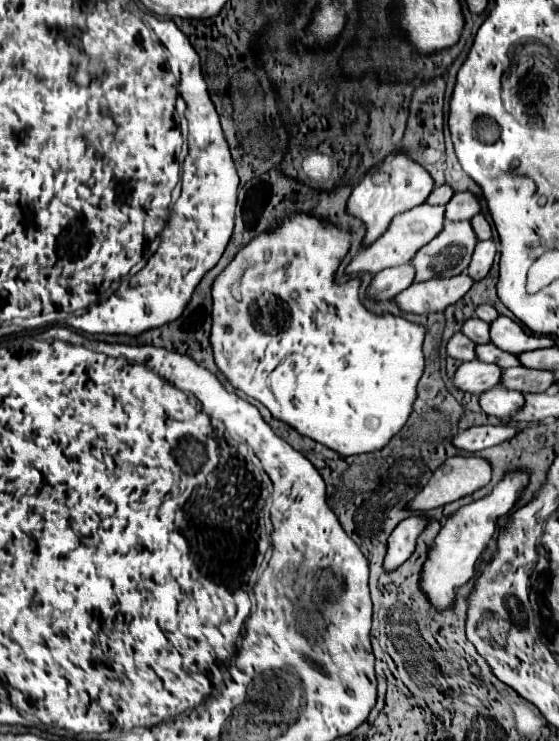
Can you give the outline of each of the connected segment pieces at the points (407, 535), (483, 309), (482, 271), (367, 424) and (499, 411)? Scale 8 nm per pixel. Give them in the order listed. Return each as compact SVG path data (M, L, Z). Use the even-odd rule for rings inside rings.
M409 516L393 530L387 542L387 556L383 562L383 568L387 572L397 570L405 560L409 560L415 550L415 540L423 532L425 524L427 520L423 516Z
M483 304L483 306L475 308L475 316L477 316L477 318L481 318L483 322L493 322L493 320L495 320L499 314L497 314L497 310L495 310L493 306Z
M485 240L485 242L477 242L475 246L475 252L471 256L471 264L467 266L467 274L473 278L473 280L481 280L483 276L487 276L493 260L495 260L495 252L497 252L497 246L493 240Z
M303 212L291 214L277 230L259 234L257 240L251 240L247 246L243 246L237 252L235 260L225 268L225 272L221 276L217 276L217 280L213 284L213 330L211 330L215 362L235 388L243 390L247 396L265 404L275 418L287 422L299 434L309 436L327 448L333 448L341 456L353 456L353 454L365 454L365 452L379 450L399 432L399 428L403 428L403 424L407 422L407 418L411 414L415 394L417 394L417 382L423 374L423 362L425 362L423 350L421 350L423 338L425 338L423 326L407 322L401 316L389 316L389 314L375 316L369 310L365 310L359 300L359 294L357 294L359 280L349 280L347 284L333 284L333 276L339 266L339 260L349 250L349 240L351 240L349 232L341 230L339 226L325 224L319 218L303 214Z
M495 386L479 396L479 406L489 416L509 418L523 406L523 394Z

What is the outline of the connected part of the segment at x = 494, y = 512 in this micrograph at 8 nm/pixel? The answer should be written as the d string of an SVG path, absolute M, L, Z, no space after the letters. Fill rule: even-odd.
M511 470L503 476L503 480L483 498L461 506L453 516L447 518L443 528L433 540L433 546L427 552L425 566L421 570L421 592L425 592L433 610L443 612L451 610L455 604L457 588L465 586L469 580L477 576L477 562L487 548L491 536L495 534L495 524L501 514L509 514L519 502L521 494L529 484L529 472Z

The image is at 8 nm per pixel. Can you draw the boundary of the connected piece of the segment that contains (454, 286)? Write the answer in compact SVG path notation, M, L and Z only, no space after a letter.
M467 274L451 278L433 278L411 284L399 296L395 296L393 302L401 312L413 312L413 314L443 312L447 306L455 304L471 286L473 280Z

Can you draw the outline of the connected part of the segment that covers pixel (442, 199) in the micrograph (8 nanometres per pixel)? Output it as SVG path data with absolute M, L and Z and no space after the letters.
M443 184L443 186L433 188L431 196L425 202L431 204L431 206L439 206L439 204L447 204L451 200L451 196L453 196L453 188L447 186L447 184Z

